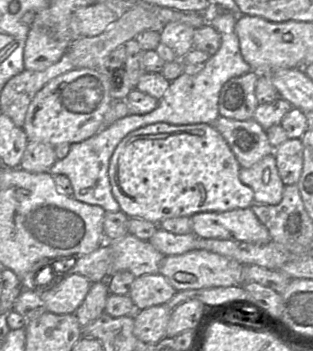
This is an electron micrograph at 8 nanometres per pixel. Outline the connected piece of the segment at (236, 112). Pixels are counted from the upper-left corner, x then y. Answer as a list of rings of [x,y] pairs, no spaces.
[[[251,70],[231,78],[223,85],[218,101],[220,116],[240,121],[253,119],[258,106],[255,86],[259,73],[260,71]]]

